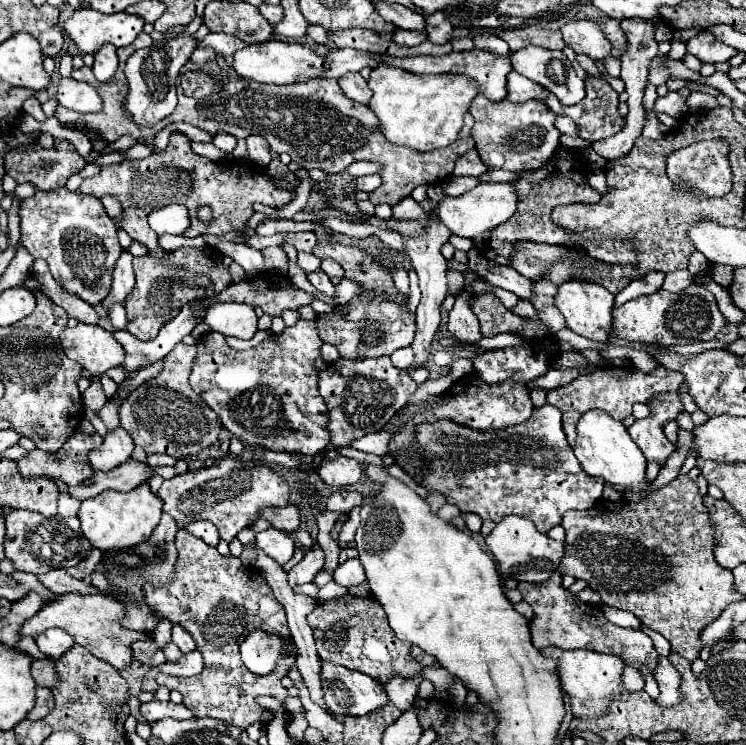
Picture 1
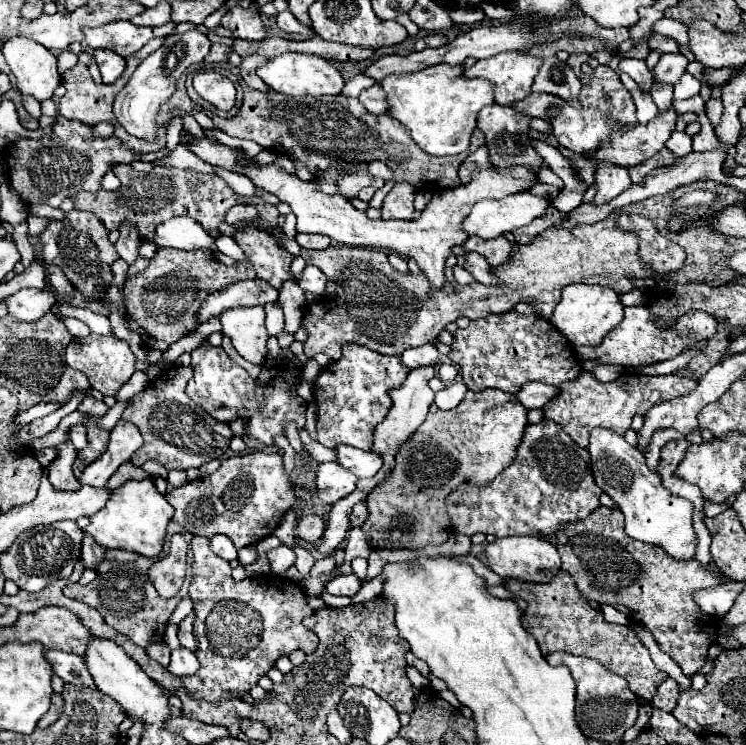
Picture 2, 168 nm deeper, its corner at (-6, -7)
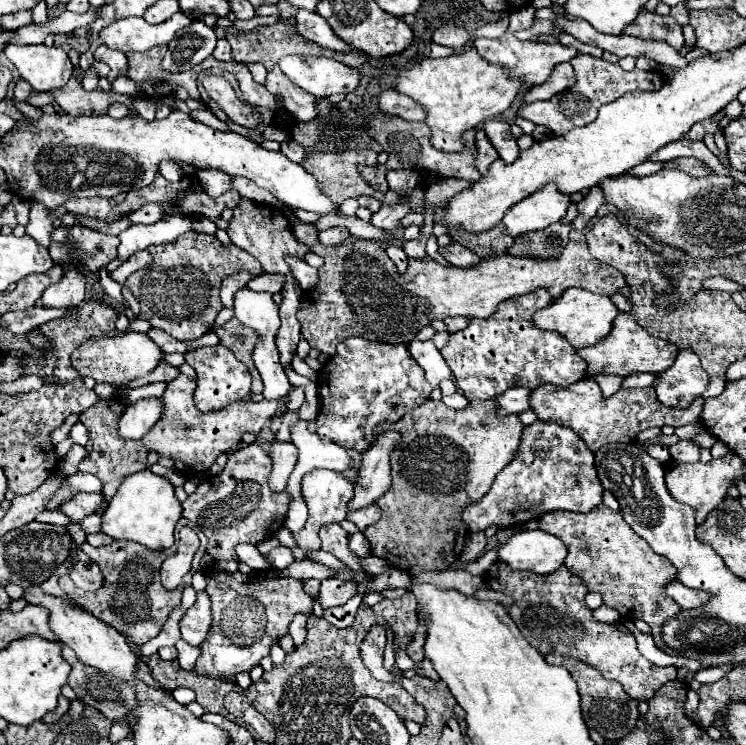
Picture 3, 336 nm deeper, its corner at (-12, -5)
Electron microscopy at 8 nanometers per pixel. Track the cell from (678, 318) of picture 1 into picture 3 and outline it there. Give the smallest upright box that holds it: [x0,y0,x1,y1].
[578,313,676,375]

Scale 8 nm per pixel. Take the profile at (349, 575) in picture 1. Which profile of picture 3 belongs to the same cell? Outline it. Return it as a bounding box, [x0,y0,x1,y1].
[318,577,358,607]

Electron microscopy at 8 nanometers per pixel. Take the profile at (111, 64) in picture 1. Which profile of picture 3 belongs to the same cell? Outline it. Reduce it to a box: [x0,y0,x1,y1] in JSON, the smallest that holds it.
[94,45,128,81]

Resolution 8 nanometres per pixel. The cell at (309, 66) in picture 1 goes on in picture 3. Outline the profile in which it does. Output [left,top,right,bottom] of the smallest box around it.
[280,55,358,97]

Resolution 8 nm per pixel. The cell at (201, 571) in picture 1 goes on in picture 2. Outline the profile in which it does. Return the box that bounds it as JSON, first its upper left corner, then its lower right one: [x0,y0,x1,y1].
[182,537,318,699]

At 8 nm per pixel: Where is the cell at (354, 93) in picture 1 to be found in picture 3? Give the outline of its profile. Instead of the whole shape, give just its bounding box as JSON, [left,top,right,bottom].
[378,89,426,121]

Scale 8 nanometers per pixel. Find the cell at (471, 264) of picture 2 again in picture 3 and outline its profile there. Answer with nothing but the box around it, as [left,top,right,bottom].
[440,243,480,269]

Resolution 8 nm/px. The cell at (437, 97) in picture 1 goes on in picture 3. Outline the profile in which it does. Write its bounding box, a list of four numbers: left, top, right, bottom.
[394,49,522,153]

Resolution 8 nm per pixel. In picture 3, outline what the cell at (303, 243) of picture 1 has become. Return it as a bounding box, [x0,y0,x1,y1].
[318,227,350,245]

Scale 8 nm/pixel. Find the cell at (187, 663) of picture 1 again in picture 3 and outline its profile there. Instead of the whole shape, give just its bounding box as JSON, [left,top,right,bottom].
[176,639,200,671]

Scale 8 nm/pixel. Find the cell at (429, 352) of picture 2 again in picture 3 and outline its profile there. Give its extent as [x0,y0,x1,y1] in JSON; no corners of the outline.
[408,339,452,387]

